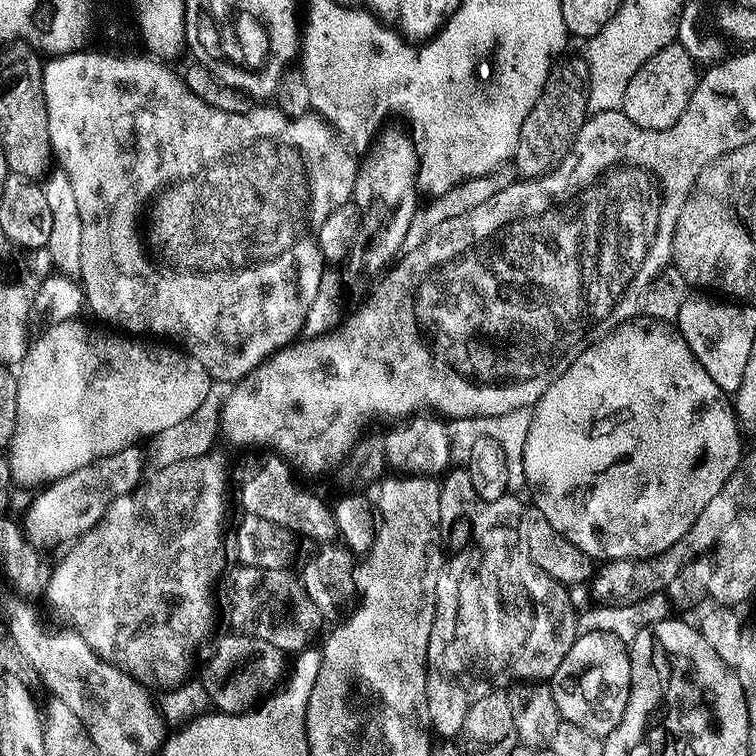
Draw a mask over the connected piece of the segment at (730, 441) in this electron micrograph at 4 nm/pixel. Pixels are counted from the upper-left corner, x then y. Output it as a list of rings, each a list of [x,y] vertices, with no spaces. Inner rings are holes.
[[[637,318],[622,324],[604,336],[594,346],[590,346],[572,363],[570,370],[546,390],[546,394],[531,409],[532,421],[525,444],[525,478],[527,487],[532,488],[532,500],[536,503],[535,511],[558,530],[571,543],[589,556],[593,562],[635,562],[650,560],[660,556],[670,546],[674,546],[696,525],[696,519],[710,503],[710,498],[726,486],[726,482],[736,473],[746,447],[740,441],[742,429],[736,419],[736,410],[729,393],[716,385],[714,378],[702,370],[702,362],[694,358],[694,350],[686,342],[686,338],[671,323],[651,318]]]

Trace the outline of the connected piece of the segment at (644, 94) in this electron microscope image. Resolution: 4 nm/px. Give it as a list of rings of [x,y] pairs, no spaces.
[[[673,42],[658,50],[658,54],[651,56],[638,70],[638,74],[630,78],[630,86],[626,86],[622,109],[626,118],[646,130],[666,130],[674,126],[678,118],[682,118],[686,106],[690,106],[690,98],[696,89],[696,63],[693,56],[679,42]]]

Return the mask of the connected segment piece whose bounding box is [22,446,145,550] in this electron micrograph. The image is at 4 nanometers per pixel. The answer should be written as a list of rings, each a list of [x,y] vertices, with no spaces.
[[[133,446],[118,454],[98,458],[98,462],[90,462],[90,466],[82,466],[82,470],[41,487],[37,491],[40,493],[29,502],[22,519],[28,540],[37,550],[45,550],[87,534],[107,514],[111,504],[140,487],[145,475],[144,456],[140,450]]]

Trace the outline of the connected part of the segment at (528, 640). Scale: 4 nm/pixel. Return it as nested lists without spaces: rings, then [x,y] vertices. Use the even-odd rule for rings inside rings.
[[[467,470],[449,471],[440,484],[438,514],[446,555],[444,569],[438,578],[426,682],[430,722],[437,737],[459,737],[462,722],[466,714],[470,714],[470,706],[474,706],[478,698],[486,698],[486,694],[521,682],[551,681],[576,641],[578,608],[568,597],[569,589],[542,570],[531,556],[528,520],[520,498],[509,494],[501,500],[486,502],[478,490],[474,490],[474,482]]]

